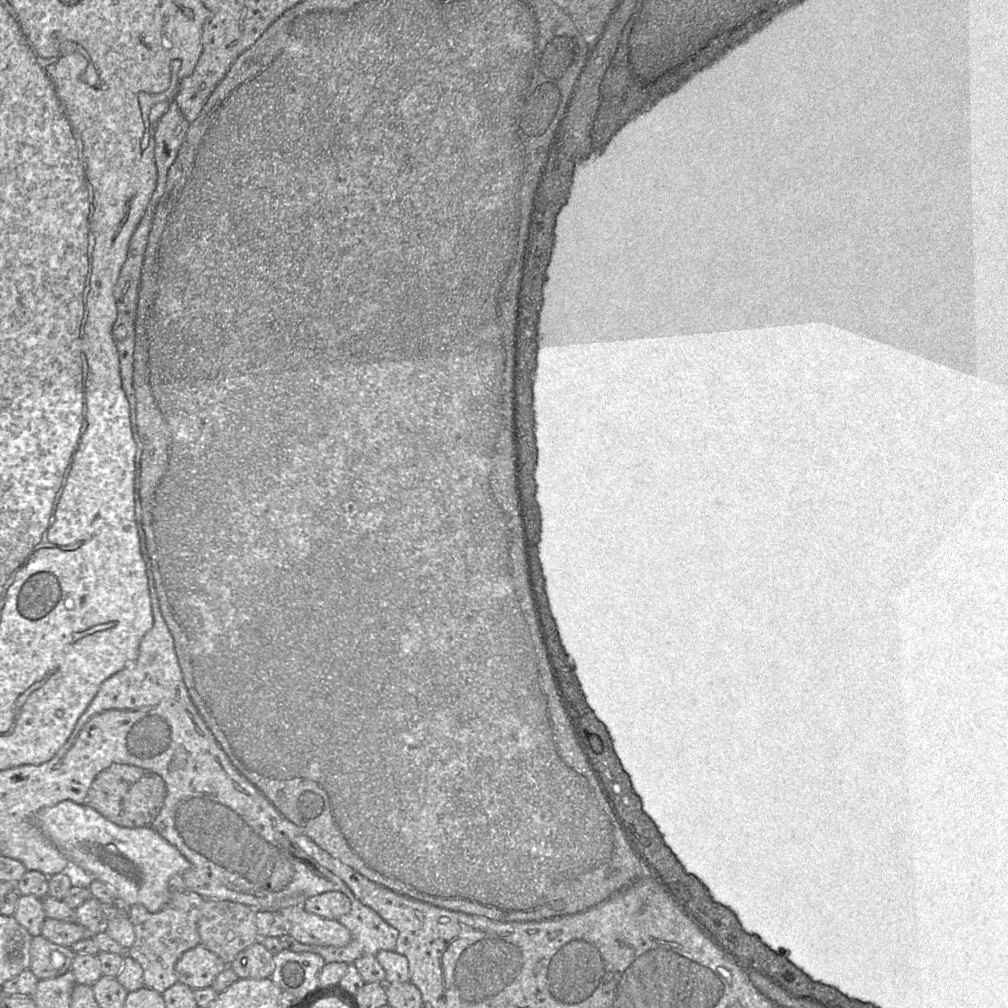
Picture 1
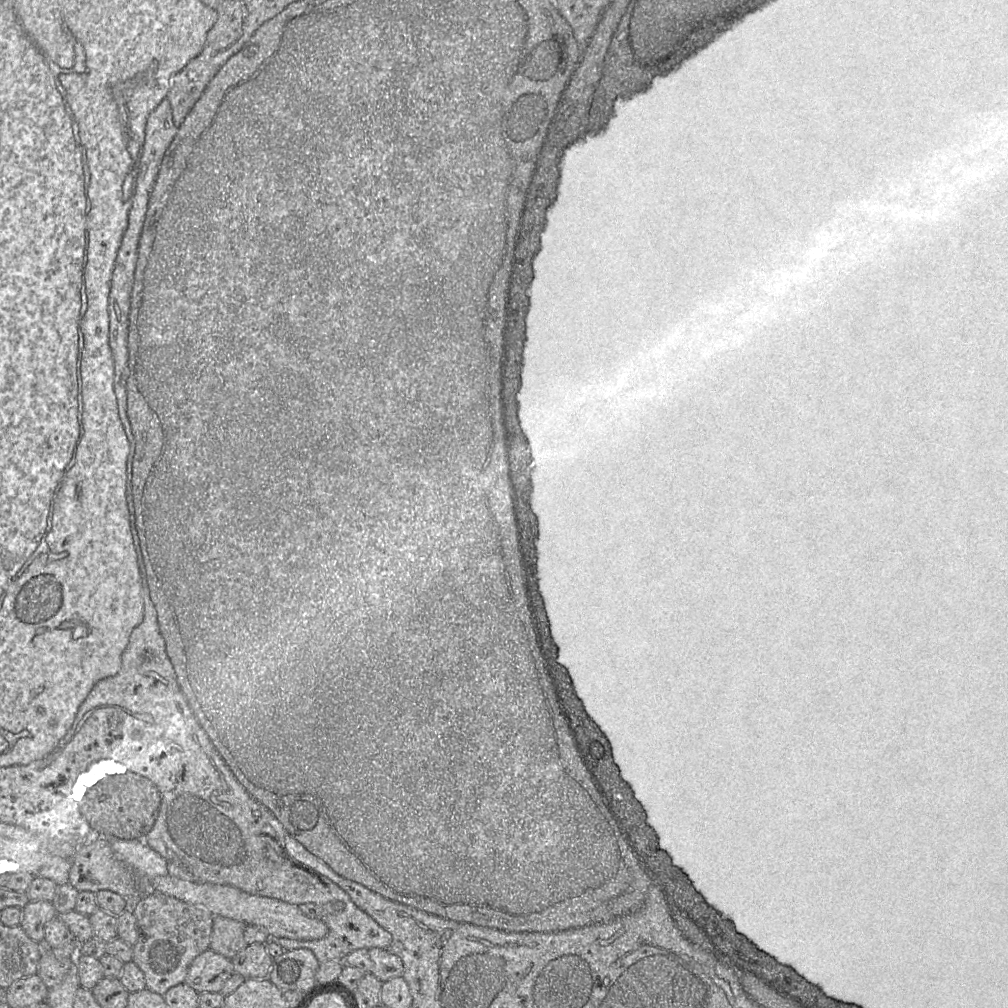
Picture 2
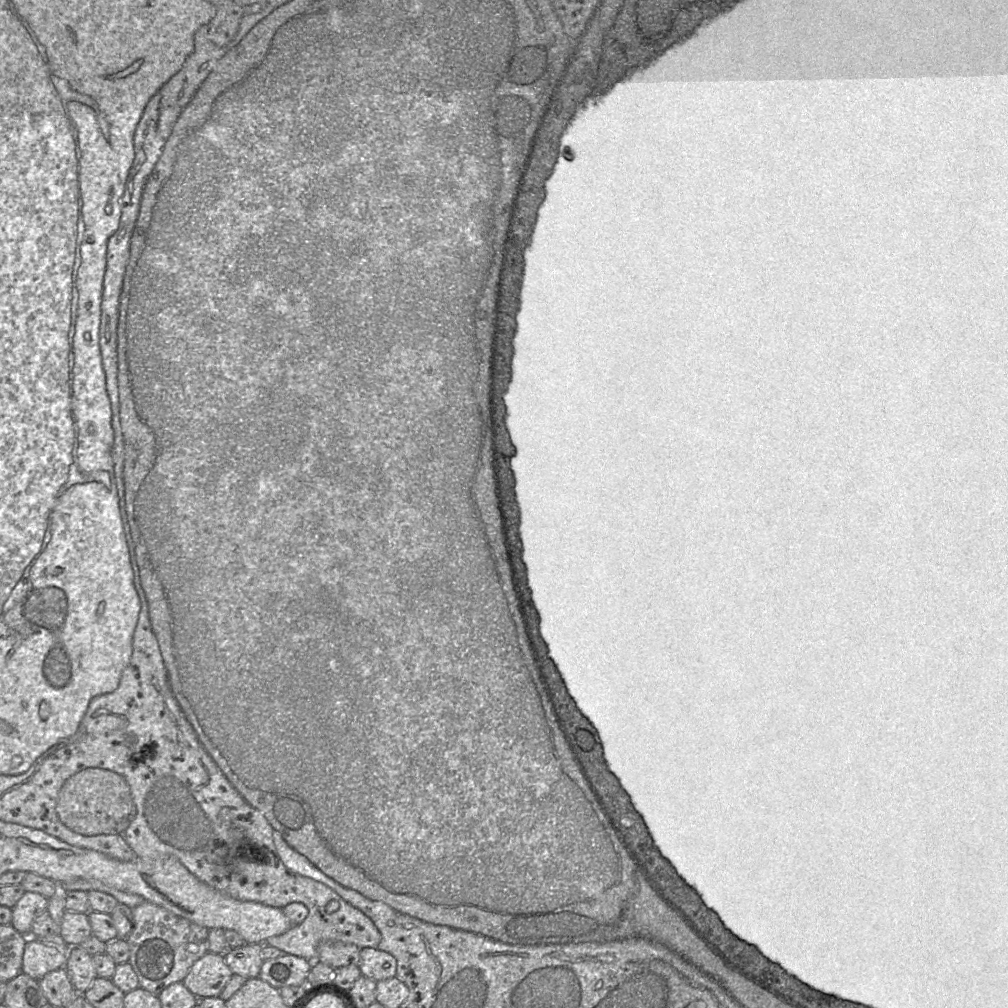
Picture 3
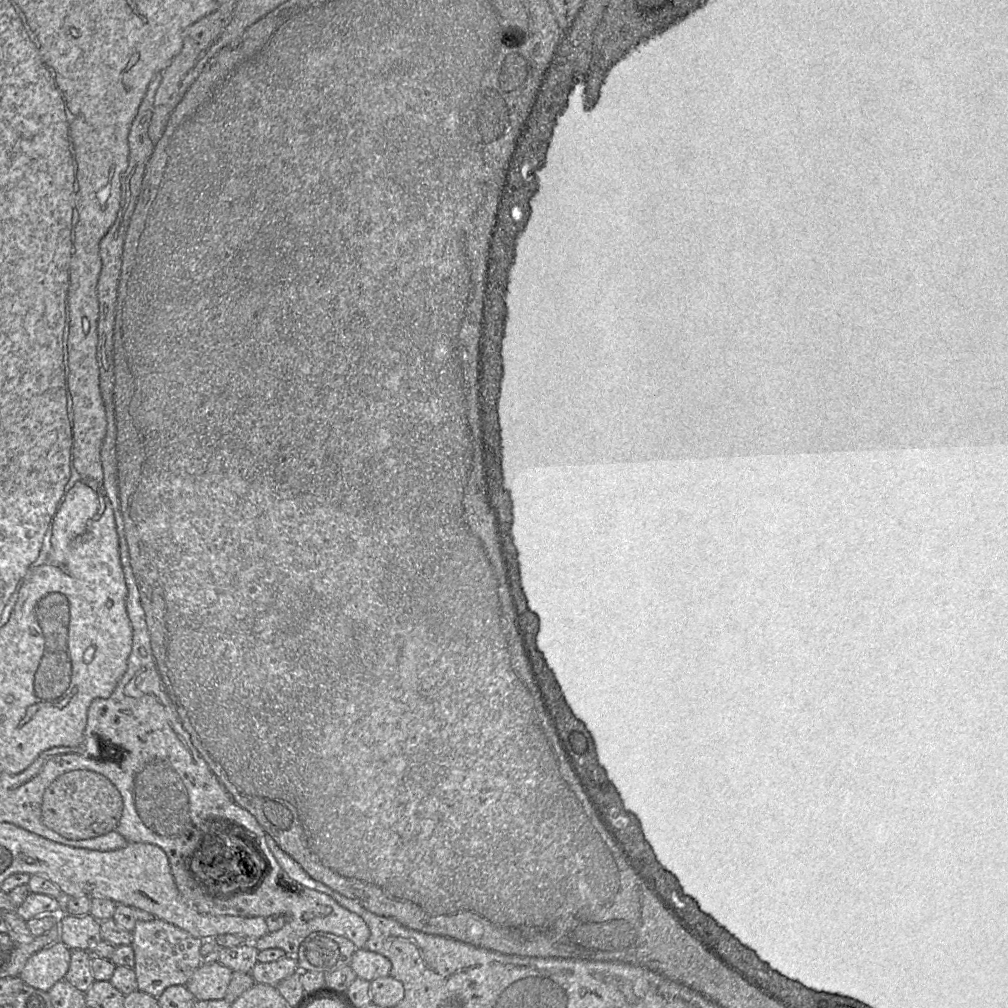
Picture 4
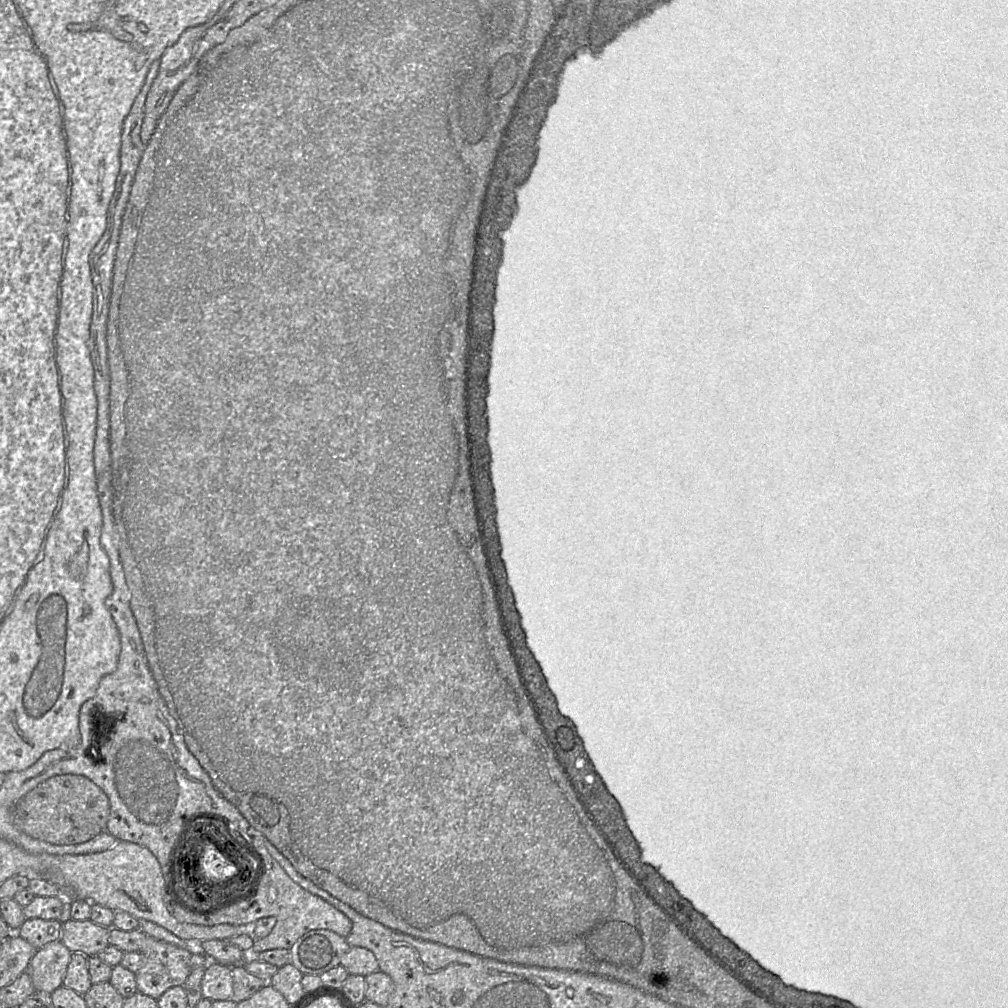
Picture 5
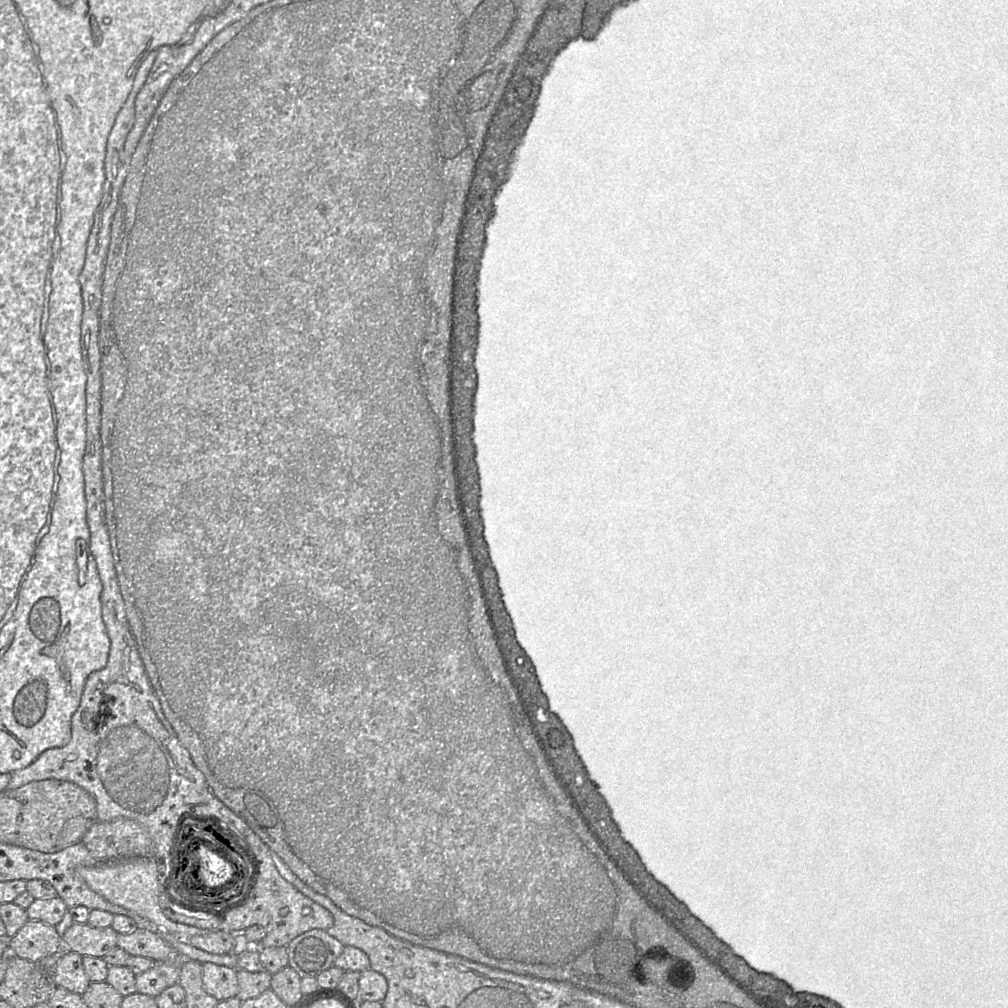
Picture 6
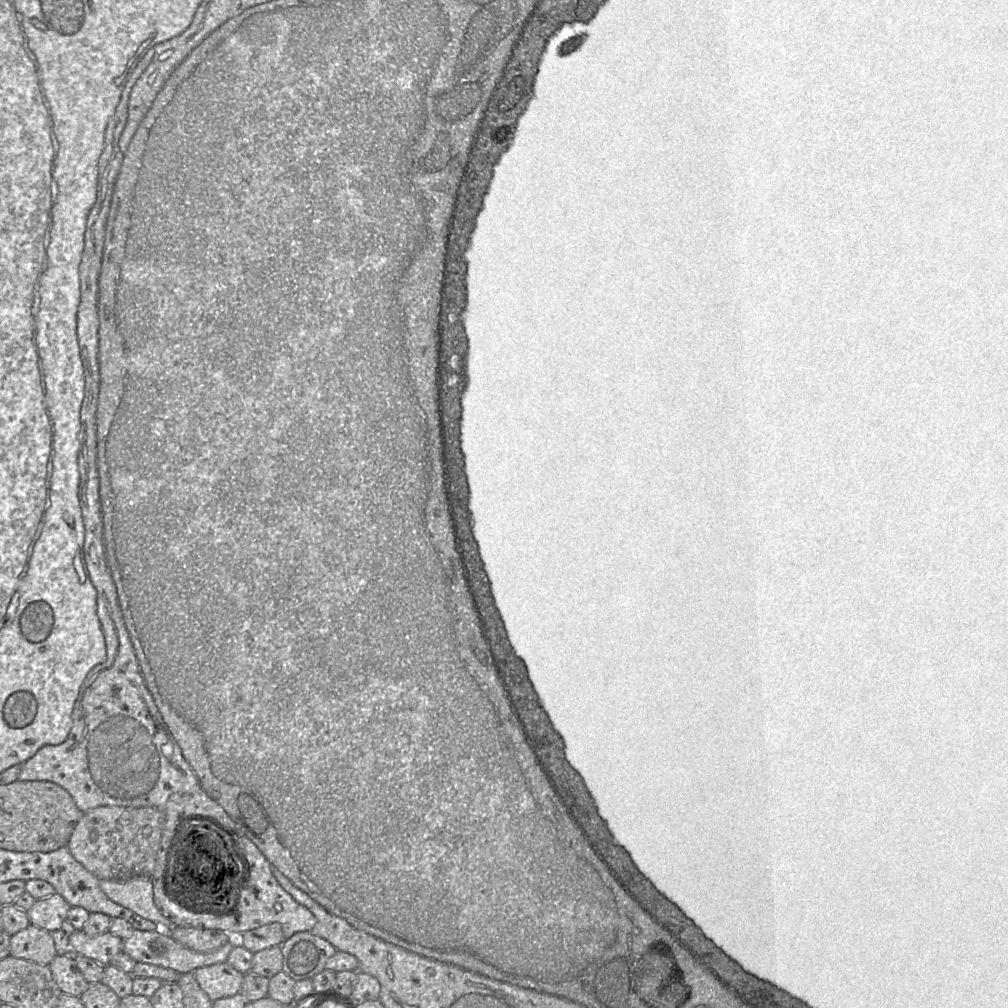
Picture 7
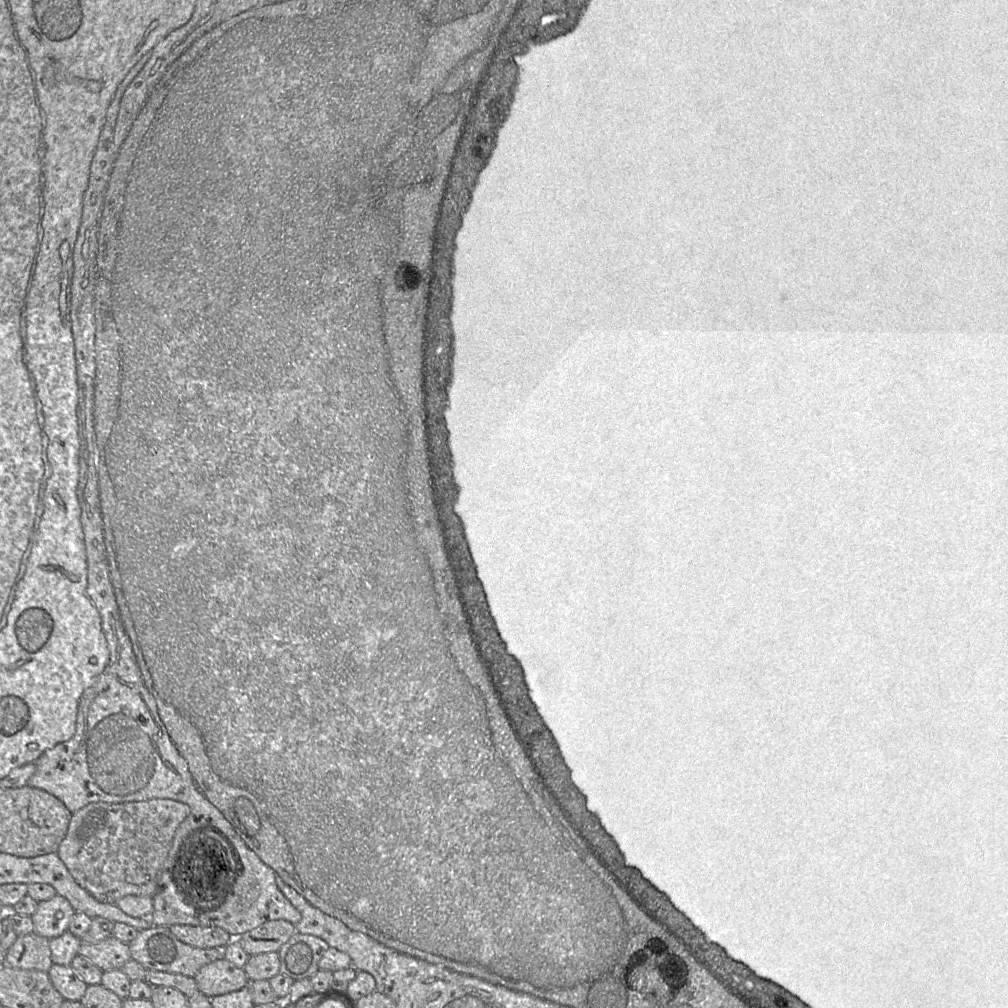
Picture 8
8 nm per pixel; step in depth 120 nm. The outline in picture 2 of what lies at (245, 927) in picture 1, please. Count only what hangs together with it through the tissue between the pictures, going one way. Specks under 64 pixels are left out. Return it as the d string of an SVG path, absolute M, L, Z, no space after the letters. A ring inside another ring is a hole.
M213 915L209 948L228 959L233 958L247 945L244 939L245 926L238 920Z

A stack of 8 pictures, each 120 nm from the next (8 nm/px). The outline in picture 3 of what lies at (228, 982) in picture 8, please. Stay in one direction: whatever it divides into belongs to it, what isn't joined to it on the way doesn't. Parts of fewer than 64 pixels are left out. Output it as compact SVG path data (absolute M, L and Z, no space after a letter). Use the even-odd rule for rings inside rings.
M208 951L191 966L182 983L198 999L219 997L232 974L222 954Z

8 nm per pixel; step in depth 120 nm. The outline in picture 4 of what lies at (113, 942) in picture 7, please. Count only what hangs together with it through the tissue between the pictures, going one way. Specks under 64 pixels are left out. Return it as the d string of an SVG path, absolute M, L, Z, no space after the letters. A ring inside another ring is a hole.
M90 913L60 915L60 941L70 950L88 951L101 940L100 921Z

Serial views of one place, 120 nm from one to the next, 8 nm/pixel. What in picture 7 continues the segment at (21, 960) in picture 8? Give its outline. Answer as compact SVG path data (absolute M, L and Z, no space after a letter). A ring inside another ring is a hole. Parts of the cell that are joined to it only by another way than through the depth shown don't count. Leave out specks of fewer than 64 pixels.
M30 923L26 928L11 936L9 955L49 965L57 953L52 934Z

